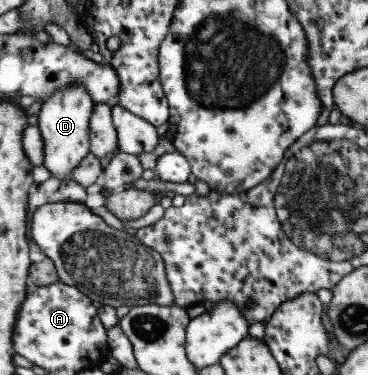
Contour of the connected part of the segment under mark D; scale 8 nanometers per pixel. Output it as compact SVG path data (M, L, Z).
M72 83L69 87L64 87L49 94L42 101L41 107L37 112L38 126L41 139L43 140L43 166L50 171L50 177L65 179L69 172L89 153L89 127L88 120L93 111L93 102L82 88L82 85Z

